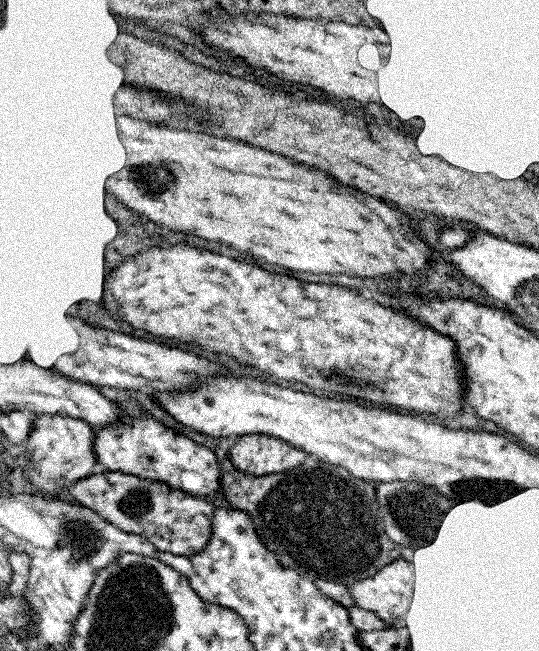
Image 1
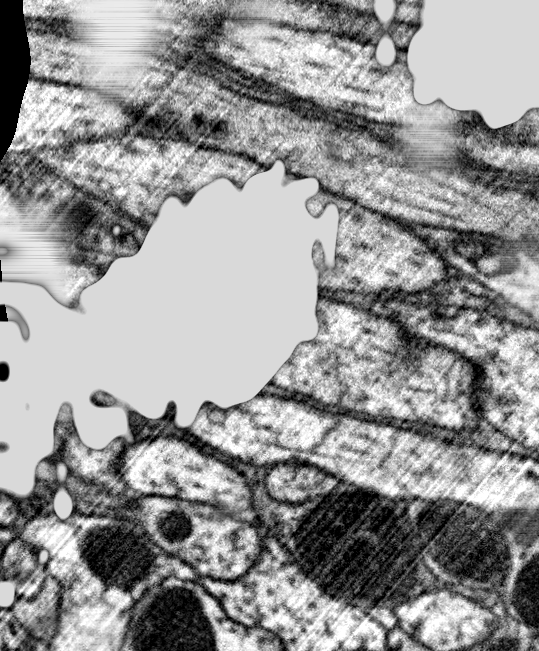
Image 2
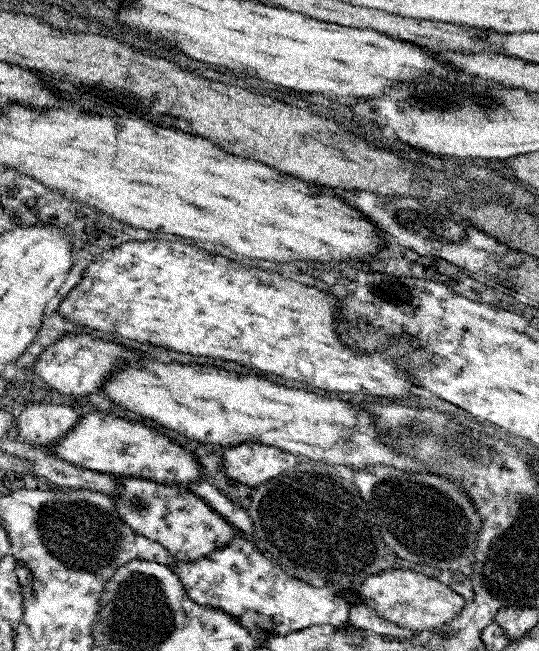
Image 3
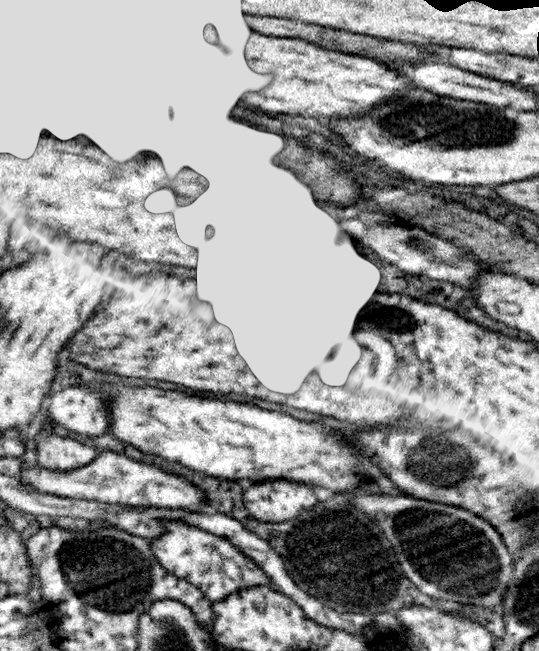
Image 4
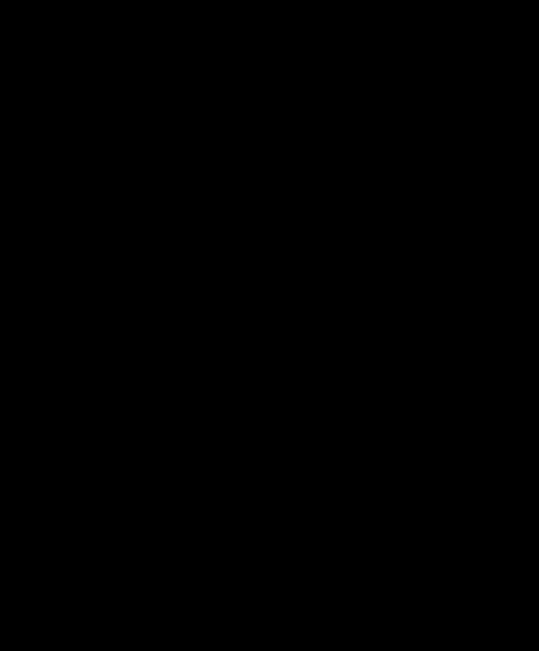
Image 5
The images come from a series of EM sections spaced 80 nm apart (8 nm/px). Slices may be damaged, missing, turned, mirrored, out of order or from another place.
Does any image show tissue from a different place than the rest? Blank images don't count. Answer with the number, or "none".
none

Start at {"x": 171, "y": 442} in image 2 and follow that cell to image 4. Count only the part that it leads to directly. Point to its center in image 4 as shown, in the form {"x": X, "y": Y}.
{"x": 113, "y": 479}

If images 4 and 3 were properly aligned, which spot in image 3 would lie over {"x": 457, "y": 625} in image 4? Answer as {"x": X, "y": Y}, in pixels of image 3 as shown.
{"x": 431, "y": 593}

